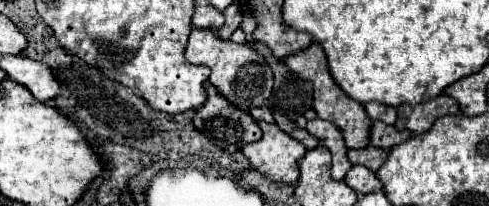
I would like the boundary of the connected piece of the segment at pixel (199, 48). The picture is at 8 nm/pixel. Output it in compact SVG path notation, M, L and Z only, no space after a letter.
M192 29L184 57L190 65L210 67L210 83L238 109L248 111L250 107L260 107L272 93L272 71L270 67L266 67L266 59L248 45L218 39L214 31Z

